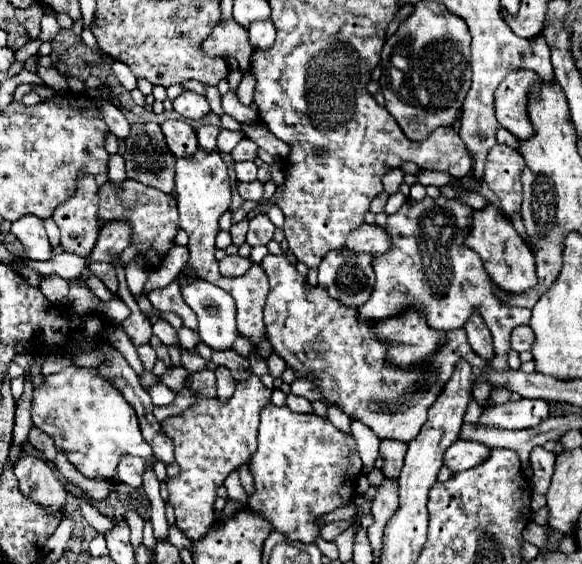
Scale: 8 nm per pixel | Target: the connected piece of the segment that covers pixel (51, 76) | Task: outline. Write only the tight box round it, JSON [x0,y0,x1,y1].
[38,66,68,92]

